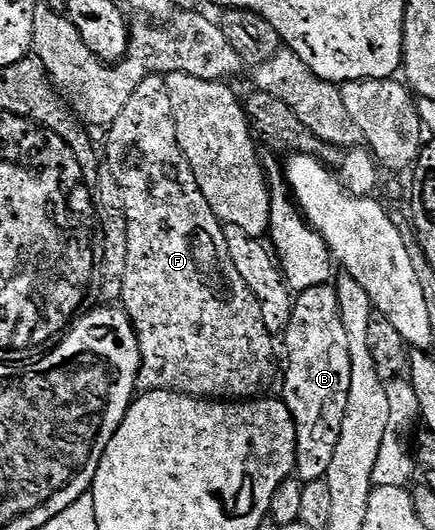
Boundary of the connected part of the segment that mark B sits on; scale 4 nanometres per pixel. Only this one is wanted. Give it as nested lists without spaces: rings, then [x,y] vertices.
[[[330,283],[321,286],[313,286],[309,290],[298,293],[294,297],[294,308],[292,310],[291,322],[285,331],[285,339],[287,338],[287,373],[282,373],[281,384],[283,380],[283,393],[281,399],[287,405],[289,414],[293,414],[293,422],[295,423],[295,433],[297,434],[297,442],[295,443],[295,472],[298,479],[308,482],[310,480],[321,480],[326,477],[329,465],[333,463],[333,450],[337,450],[337,438],[341,438],[341,422],[345,422],[345,406],[349,402],[349,374],[351,367],[349,366],[349,334],[345,334],[345,322],[341,318],[341,310],[334,287]]]

